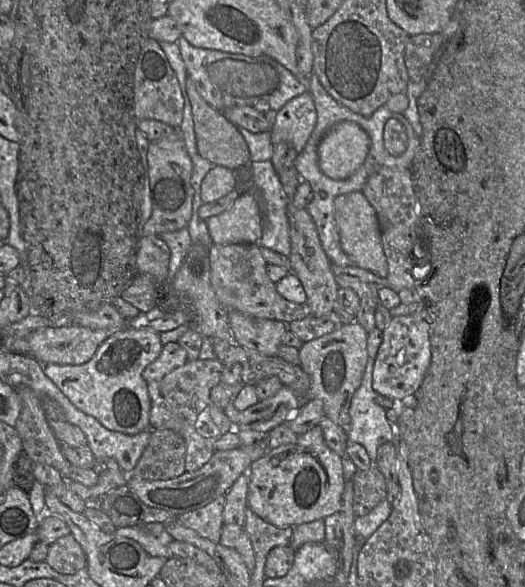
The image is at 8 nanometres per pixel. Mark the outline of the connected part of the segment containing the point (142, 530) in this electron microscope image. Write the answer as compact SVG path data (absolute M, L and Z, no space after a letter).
M154 522L116 528L113 535L136 541L150 556L168 559L174 557L169 548L172 537L165 530L165 523Z

